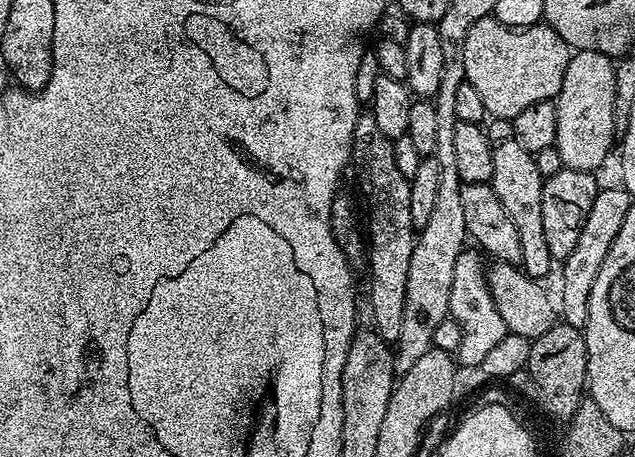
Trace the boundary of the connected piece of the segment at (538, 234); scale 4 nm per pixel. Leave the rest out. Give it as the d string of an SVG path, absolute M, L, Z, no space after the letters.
M493 119L491 123L486 128L488 138L492 141L492 153L494 154L494 174L490 183L494 194L498 194L502 207L506 209L506 214L510 214L515 228L518 229L518 239L522 242L520 264L529 274L548 272L554 267L554 261L550 249L546 247L546 233L542 227L542 186L546 178L538 174L535 155L527 152L509 134L509 125L497 119Z

